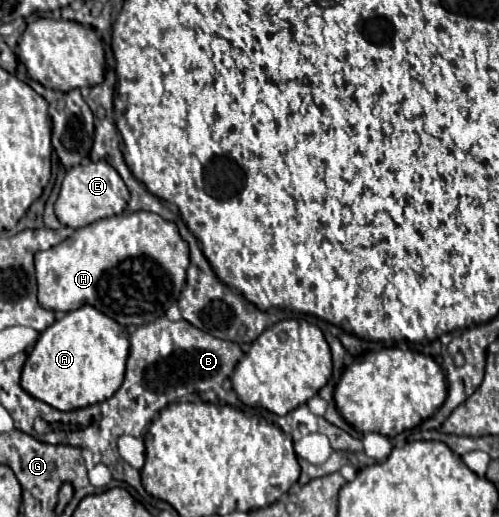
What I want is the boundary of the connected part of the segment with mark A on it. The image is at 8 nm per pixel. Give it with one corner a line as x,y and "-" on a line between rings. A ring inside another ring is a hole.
91,305
65,313
61,321
47,327
21,373
21,387
35,399
59,409
73,411
109,399
123,383
129,357
129,339
121,325

